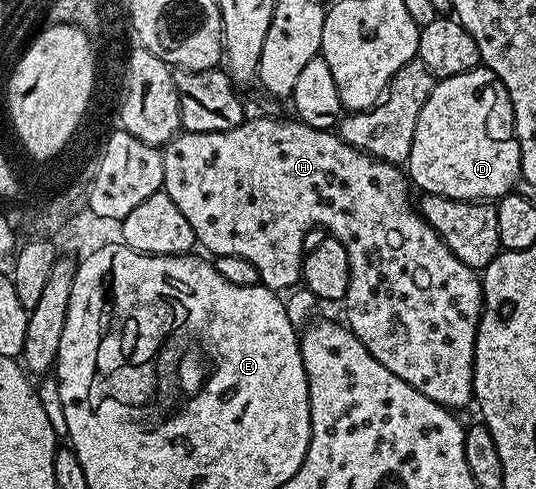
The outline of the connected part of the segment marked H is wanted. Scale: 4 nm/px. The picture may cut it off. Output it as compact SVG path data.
M251 117L244 118L241 125L237 125L228 131L214 131L213 133L197 133L196 131L183 131L175 136L174 139L162 148L163 152L163 185L161 190L167 194L173 201L173 205L177 205L177 209L181 209L181 213L185 213L185 221L189 221L189 225L193 229L198 246L204 247L205 250L211 251L212 256L216 255L236 255L237 257L245 257L247 261L257 269L259 274L259 283L267 287L270 291L278 291L280 293L286 292L288 289L294 288L301 279L301 268L303 265L303 238L309 229L314 227L321 227L327 232L332 239L339 239L341 245L345 245L345 249L349 253L349 269L351 270L351 290L349 292L349 304L351 303L351 320L349 326L353 334L360 339L365 345L365 349L369 349L369 353L377 361L381 361L381 365L385 365L385 369L389 369L389 373L393 373L397 377L401 377L401 381L405 381L409 385L413 385L413 389L417 389L421 393L425 393L425 397L429 397L435 403L440 403L442 407L448 409L459 409L455 407L463 407L468 402L472 402L475 386L473 385L473 377L475 376L475 342L477 341L477 329L479 328L479 316L483 313L483 285L480 276L477 274L476 268L470 267L462 263L453 252L449 249L449 245L445 245L445 241L440 235L433 230L428 223L423 222L418 210L413 206L413 199L411 203L411 191L409 186L408 176L405 174L402 166L394 163L386 163L383 159L375 159L374 156L368 155L365 151L359 151L353 145L349 145L341 138L334 130L328 129L322 131L316 127L310 127L308 123L300 123L294 118L291 119L251 119Z

